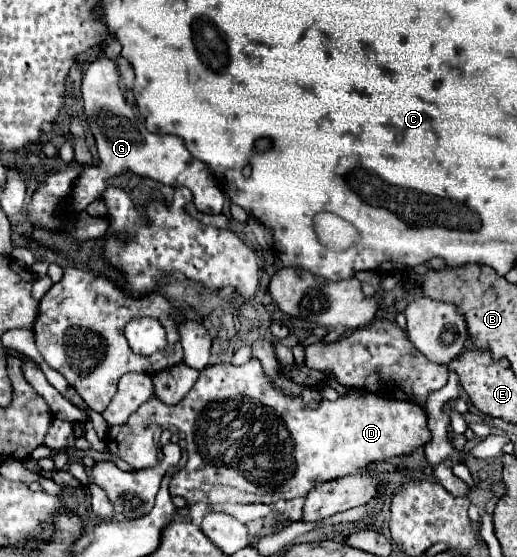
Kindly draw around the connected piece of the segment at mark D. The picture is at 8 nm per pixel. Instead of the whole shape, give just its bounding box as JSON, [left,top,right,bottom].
[104,359,432,503]

